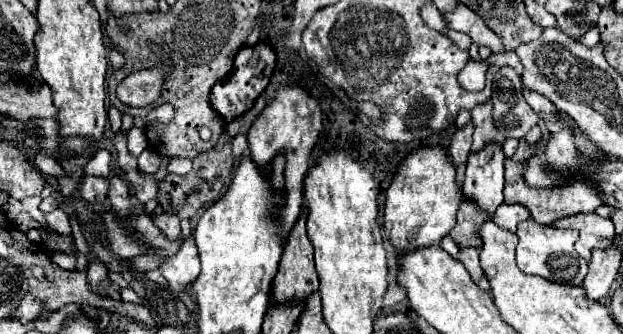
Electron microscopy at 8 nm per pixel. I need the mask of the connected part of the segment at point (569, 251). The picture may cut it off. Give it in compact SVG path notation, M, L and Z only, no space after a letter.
M529 219L517 227L517 237L519 237L517 265L523 273L539 275L553 283L567 283L567 285L583 283L587 275L587 261L583 261L583 257L579 257L579 253L573 247L577 241L575 229L557 229L551 225L539 225L533 219Z

